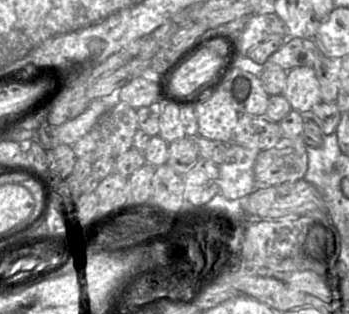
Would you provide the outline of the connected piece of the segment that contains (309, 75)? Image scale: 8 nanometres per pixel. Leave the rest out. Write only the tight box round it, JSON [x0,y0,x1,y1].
[283,66,323,115]

